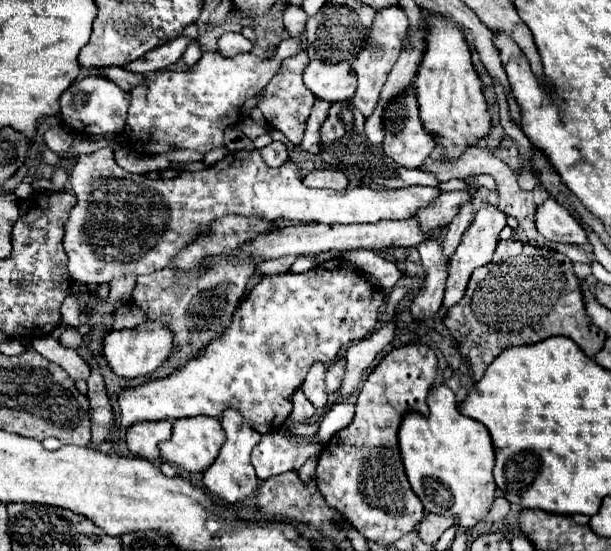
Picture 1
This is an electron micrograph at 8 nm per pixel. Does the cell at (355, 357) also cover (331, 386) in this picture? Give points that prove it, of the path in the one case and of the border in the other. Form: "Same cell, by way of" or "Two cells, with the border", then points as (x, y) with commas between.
Two cells, with the border (338, 395), (340, 386), (342, 385), (342, 382), (345, 378), (346, 369), (346, 359), (342, 356)

